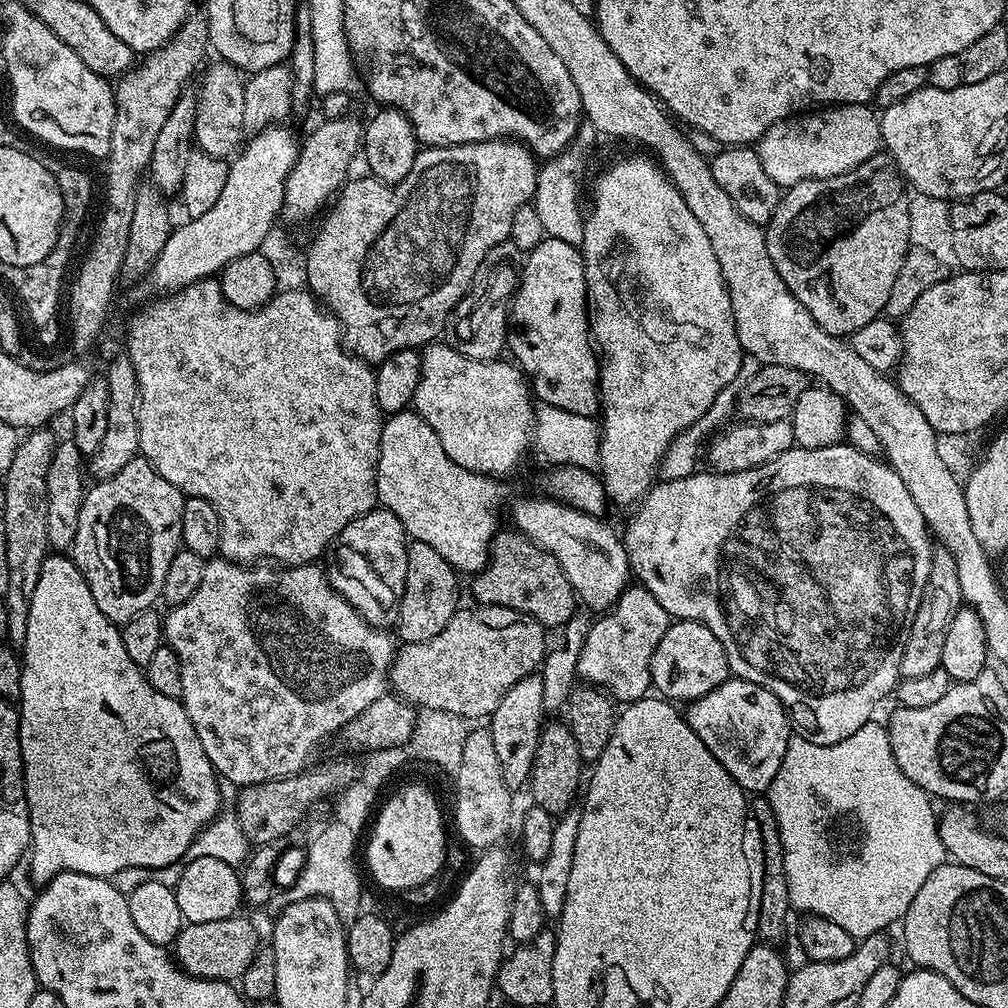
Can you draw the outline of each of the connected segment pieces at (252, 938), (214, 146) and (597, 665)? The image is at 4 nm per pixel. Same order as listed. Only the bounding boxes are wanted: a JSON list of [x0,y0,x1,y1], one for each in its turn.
[[174,914,262,982],[194,62,246,160],[577,586,669,705]]

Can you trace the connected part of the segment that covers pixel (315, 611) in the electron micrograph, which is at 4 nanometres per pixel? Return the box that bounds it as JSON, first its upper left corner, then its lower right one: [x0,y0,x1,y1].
[164,558,398,788]

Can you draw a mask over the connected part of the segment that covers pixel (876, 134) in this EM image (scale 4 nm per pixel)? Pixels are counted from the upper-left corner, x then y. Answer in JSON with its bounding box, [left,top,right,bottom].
[754,104,882,190]

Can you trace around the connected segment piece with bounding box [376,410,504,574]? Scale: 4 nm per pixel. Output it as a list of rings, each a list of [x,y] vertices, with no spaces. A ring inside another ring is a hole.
[[[415,410],[397,412],[385,419],[376,467],[376,494],[379,503],[389,508],[404,523],[404,529],[412,540],[426,542],[426,546],[438,550],[438,554],[442,554],[442,558],[446,558],[446,562],[450,562],[457,573],[475,574],[488,565],[488,550],[498,531],[496,519],[504,504],[504,484],[500,480],[503,479],[471,472],[454,463],[446,450],[442,450],[438,434],[430,430],[430,426]]]

